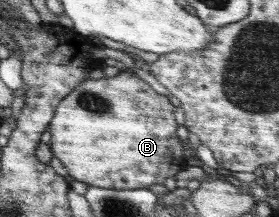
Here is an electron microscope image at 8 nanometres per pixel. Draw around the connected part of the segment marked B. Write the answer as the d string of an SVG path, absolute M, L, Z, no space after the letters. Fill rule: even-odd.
M126 69L114 77L86 78L56 106L48 129L52 135L51 150L68 169L70 180L74 177L88 186L131 190L164 184L168 177L187 167L183 143L176 134L179 113L174 100L170 103L168 96L154 93L148 83Z

